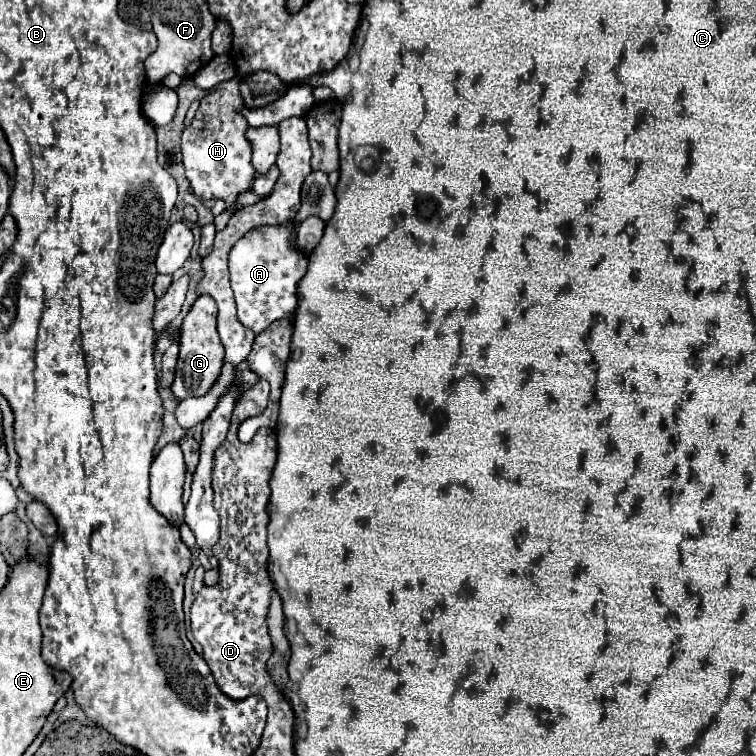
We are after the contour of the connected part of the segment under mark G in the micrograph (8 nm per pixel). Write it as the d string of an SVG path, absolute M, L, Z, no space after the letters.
M201 294L181 322L179 360L177 360L175 382L171 386L175 398L183 400L189 396L205 396L209 388L217 382L217 376L221 374L223 354L225 354L223 344L217 332L217 304L209 294Z

